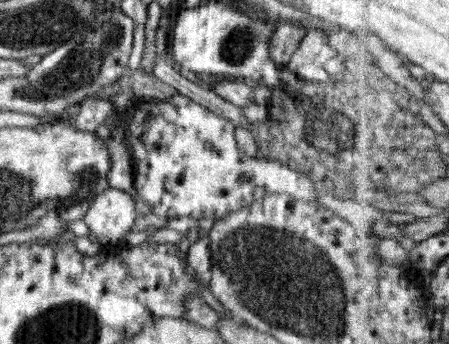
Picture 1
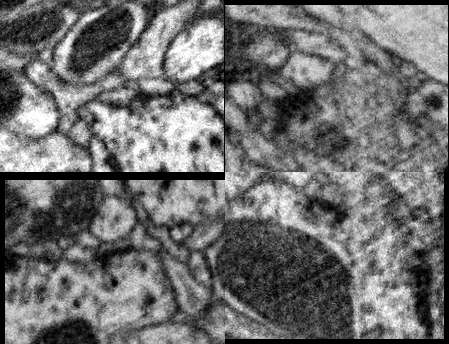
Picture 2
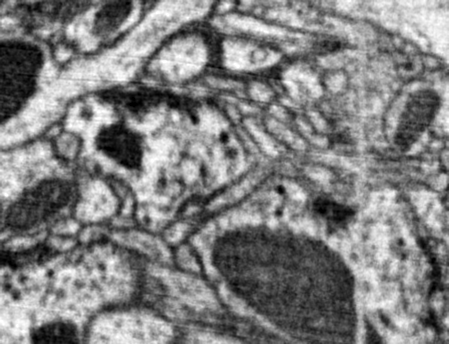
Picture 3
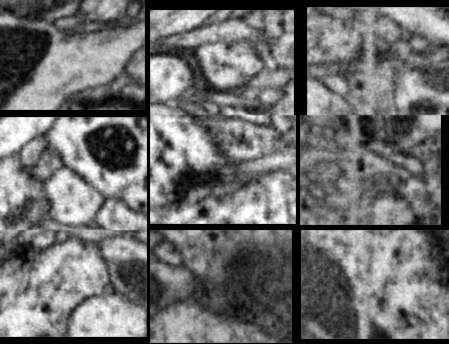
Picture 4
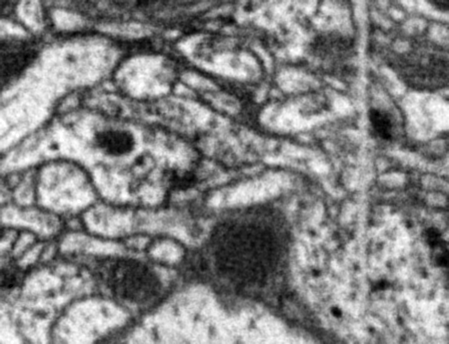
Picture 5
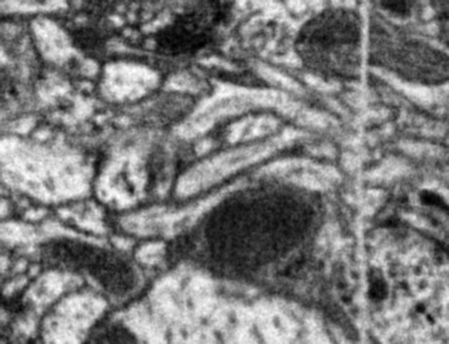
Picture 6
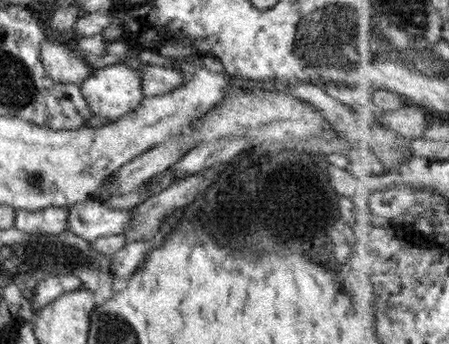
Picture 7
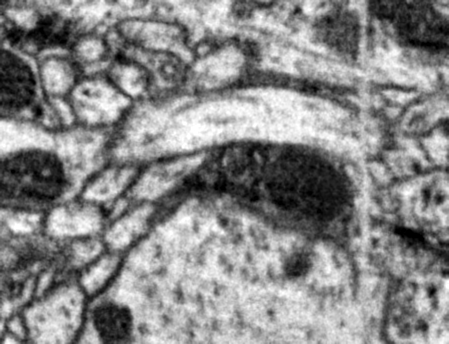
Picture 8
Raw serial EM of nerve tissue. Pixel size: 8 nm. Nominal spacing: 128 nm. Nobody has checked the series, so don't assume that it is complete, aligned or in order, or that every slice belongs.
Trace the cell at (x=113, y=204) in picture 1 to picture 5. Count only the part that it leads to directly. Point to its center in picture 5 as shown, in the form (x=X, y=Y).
(x=63, y=188)

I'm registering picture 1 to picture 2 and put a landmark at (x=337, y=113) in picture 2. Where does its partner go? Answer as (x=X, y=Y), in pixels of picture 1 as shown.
(x=339, y=112)

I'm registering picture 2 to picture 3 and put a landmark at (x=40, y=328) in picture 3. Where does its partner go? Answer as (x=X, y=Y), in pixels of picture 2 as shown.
(x=46, y=341)

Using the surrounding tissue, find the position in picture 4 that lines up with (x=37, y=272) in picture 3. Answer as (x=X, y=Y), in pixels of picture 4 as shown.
(x=33, y=267)

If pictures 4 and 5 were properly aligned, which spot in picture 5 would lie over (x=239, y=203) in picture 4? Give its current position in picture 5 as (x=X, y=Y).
(x=243, y=209)

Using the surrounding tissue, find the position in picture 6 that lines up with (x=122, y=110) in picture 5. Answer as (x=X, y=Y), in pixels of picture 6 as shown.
(x=122, y=107)

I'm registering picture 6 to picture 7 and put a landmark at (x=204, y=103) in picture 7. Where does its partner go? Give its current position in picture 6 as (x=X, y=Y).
(x=202, y=97)

